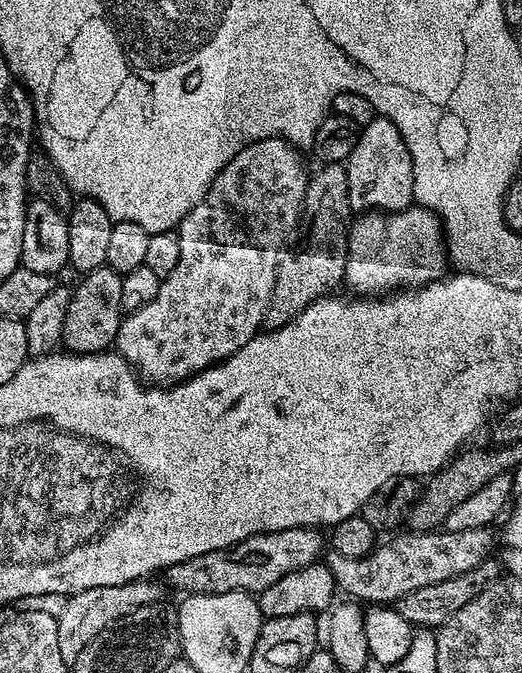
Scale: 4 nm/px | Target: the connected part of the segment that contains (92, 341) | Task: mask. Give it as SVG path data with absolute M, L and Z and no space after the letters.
M103 267L93 272L83 273L80 285L72 288L70 307L66 310L63 347L69 353L85 356L91 352L111 349L116 342L120 322L126 313L122 306L123 275L113 268Z

